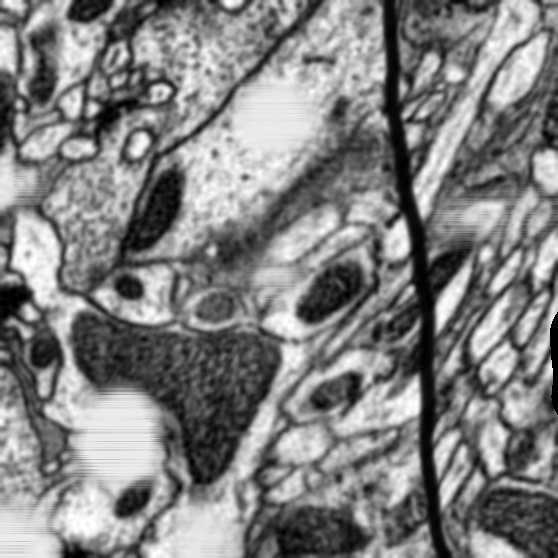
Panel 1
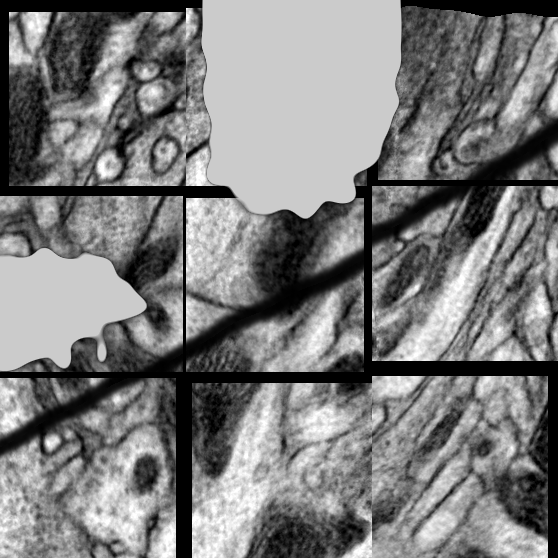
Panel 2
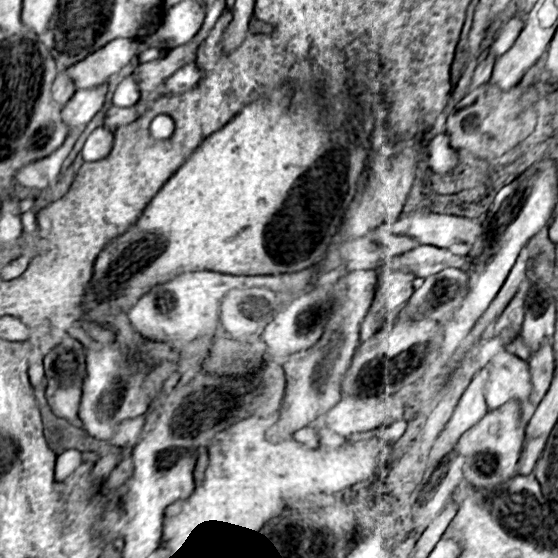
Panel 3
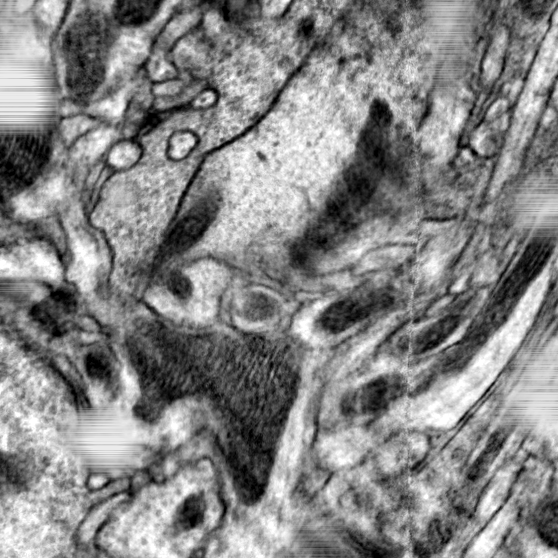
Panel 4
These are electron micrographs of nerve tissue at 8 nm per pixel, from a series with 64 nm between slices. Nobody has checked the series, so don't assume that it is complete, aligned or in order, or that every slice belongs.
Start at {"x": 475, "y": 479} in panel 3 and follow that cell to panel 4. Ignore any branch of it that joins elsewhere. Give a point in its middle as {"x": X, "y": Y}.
{"x": 536, "y": 483}

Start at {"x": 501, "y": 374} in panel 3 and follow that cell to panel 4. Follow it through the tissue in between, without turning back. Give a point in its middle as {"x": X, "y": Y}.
{"x": 549, "y": 437}

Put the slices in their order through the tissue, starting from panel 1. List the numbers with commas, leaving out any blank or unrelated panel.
1, 4, 2, 3

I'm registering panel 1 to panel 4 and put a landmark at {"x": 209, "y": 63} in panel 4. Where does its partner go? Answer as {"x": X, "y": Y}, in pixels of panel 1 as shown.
{"x": 166, "y": 52}

